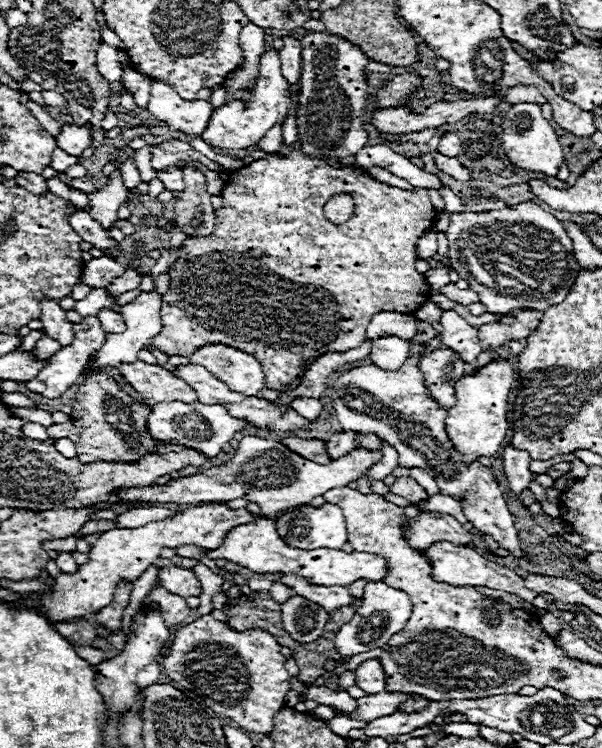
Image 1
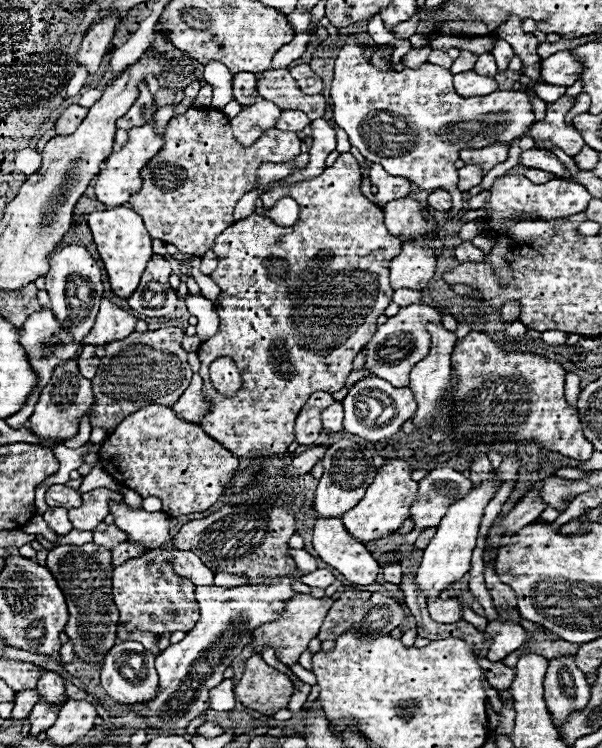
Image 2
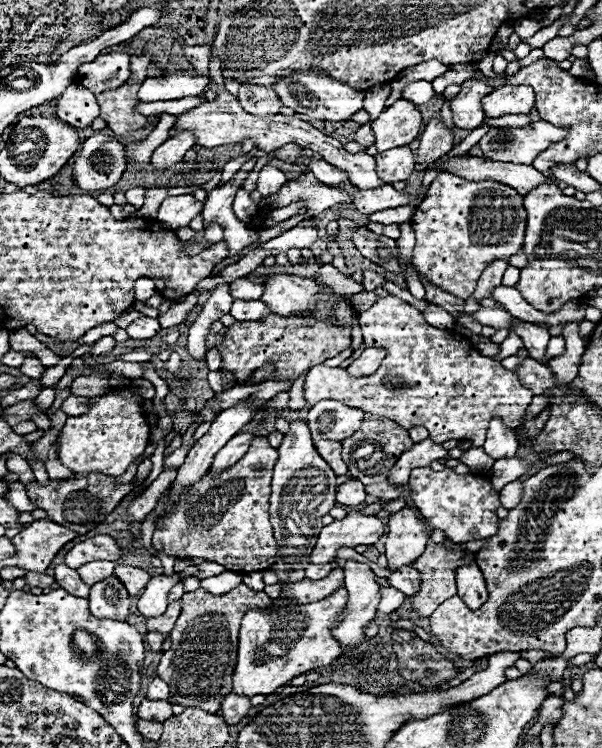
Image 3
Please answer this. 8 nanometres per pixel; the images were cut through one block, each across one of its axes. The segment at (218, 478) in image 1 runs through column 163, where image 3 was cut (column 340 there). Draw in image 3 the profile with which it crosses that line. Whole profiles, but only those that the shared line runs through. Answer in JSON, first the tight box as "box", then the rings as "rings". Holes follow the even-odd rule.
{"box":[336,480,366,506],"rings":[[[348,480],[342,486],[338,486],[336,500],[344,506],[358,506],[358,504],[364,502],[364,498],[366,498],[364,484],[358,482],[358,480]]]}

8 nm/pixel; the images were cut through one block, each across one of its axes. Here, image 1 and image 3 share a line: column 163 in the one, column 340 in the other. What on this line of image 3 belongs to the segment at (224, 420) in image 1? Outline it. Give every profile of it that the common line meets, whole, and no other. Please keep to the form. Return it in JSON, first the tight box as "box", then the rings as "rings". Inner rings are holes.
{"box":[306,400,362,440],"rings":[[[322,400],[308,410],[306,424],[312,430],[312,440],[344,440],[362,426],[362,410],[346,408],[336,400]]]}

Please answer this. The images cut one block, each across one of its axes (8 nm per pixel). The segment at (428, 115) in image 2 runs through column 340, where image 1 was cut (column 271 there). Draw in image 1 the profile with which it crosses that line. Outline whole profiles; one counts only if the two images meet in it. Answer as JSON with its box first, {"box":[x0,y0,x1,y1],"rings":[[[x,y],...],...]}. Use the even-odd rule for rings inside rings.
{"box":[200,48,292,150],"rings":[[[272,48],[262,54],[254,88],[250,88],[248,92],[250,92],[248,104],[244,104],[244,100],[226,100],[222,106],[214,108],[206,132],[200,136],[204,142],[208,142],[214,148],[218,146],[218,148],[242,150],[258,144],[274,124],[286,122],[286,118],[290,116],[292,88],[288,80],[282,76],[282,62],[278,50]]]}

